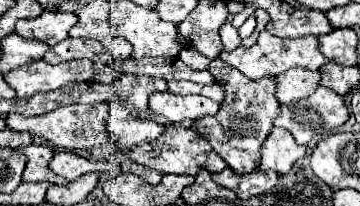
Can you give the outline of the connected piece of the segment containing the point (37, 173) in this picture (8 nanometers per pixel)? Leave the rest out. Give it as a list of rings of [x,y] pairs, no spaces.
[[[26,146],[22,148],[22,154],[28,158],[26,162],[26,168],[24,168],[24,174],[22,174],[22,180],[24,182],[52,182],[52,184],[66,184],[64,178],[60,176],[54,176],[54,172],[50,172],[48,164],[54,156],[54,152],[48,148],[48,146]]]

